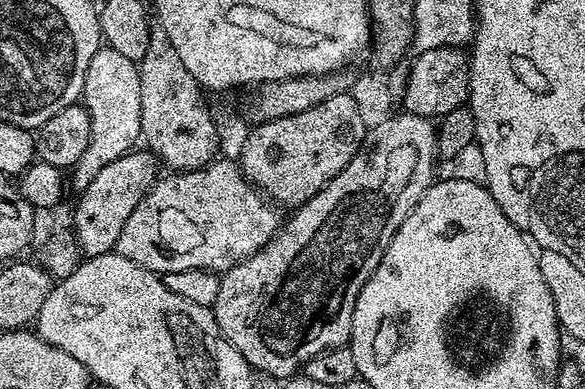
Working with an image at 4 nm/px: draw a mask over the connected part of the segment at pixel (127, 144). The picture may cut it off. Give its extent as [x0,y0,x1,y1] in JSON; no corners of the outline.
[71,47,141,190]

